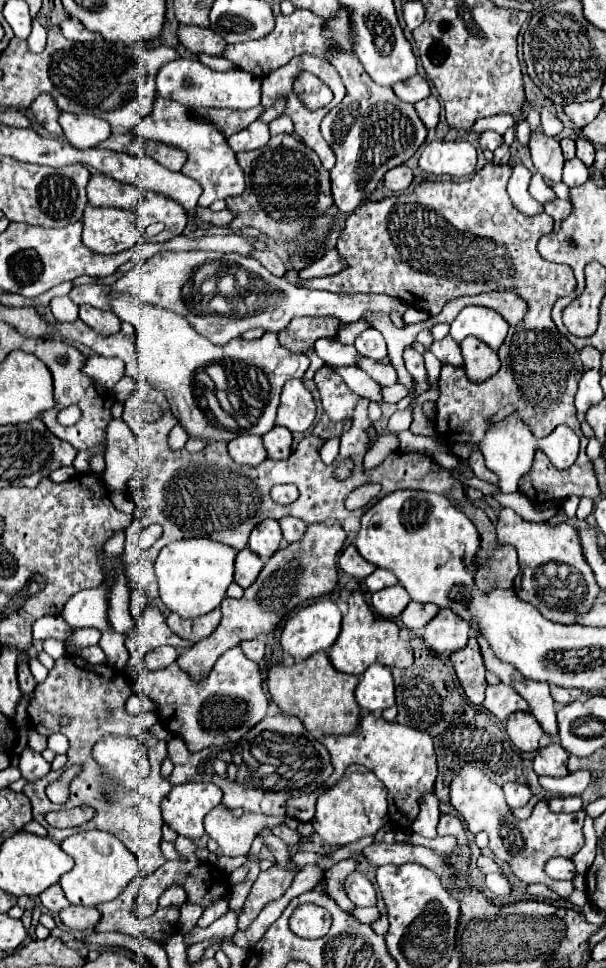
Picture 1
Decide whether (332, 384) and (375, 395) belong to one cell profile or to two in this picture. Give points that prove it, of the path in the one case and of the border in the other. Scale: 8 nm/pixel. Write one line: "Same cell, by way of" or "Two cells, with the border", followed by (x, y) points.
Two cells, with the border (331, 367), (338, 375), (341, 375), (347, 386), (353, 392), (362, 396), (362, 398)

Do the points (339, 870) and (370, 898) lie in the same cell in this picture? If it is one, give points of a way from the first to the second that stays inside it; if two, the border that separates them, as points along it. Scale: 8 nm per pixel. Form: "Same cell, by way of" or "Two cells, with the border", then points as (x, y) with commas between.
Two cells, with the border (356, 869), (346, 877), (344, 883), (346, 895), (356, 907)

